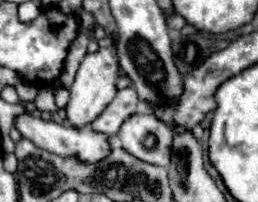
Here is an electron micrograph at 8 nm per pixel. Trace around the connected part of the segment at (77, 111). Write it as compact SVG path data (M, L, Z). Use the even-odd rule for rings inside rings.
M100 47L98 53L88 53L78 67L76 79L70 87L70 101L66 105L66 117L72 127L84 127L92 123L114 99L116 95L116 79L118 79L118 57L116 49Z

